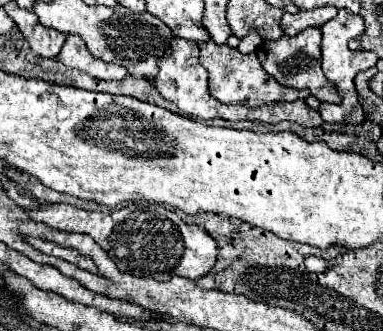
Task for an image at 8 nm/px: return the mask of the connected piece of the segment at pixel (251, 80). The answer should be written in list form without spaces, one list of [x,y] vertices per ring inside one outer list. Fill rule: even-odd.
[[[212,40],[200,42],[198,48],[200,48],[200,64],[208,70],[210,94],[224,104],[240,102],[240,104],[248,104],[248,106],[260,106],[260,104],[270,104],[276,100],[278,102],[290,102],[296,98],[306,98],[310,94],[308,90],[284,86],[278,80],[274,80],[270,74],[266,74],[266,70],[258,62],[256,52],[242,54],[238,48],[230,48],[228,44],[214,46]]]

